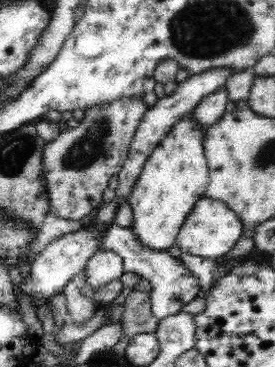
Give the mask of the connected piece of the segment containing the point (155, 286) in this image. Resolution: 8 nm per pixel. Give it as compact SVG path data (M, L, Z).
M111 223L106 230L108 230L106 238L102 240L98 250L110 250L118 254L122 258L124 272L134 272L149 281L149 285L151 285L151 290L149 290L151 311L159 320L182 312L185 304L202 293L199 291L197 277L191 274L180 259L172 257L168 252L159 252L158 249L147 248L145 244L138 241L138 237L130 228L123 228Z

